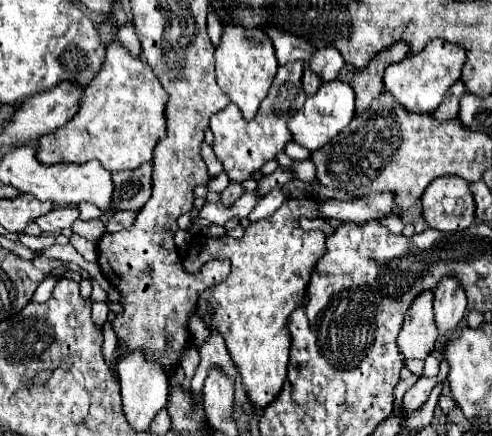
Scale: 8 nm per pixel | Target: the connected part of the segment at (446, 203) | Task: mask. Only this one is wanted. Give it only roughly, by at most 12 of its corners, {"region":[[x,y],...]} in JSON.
{"region":[[444,175],[424,195],[424,219],[438,231],[474,223],[474,195]]}

